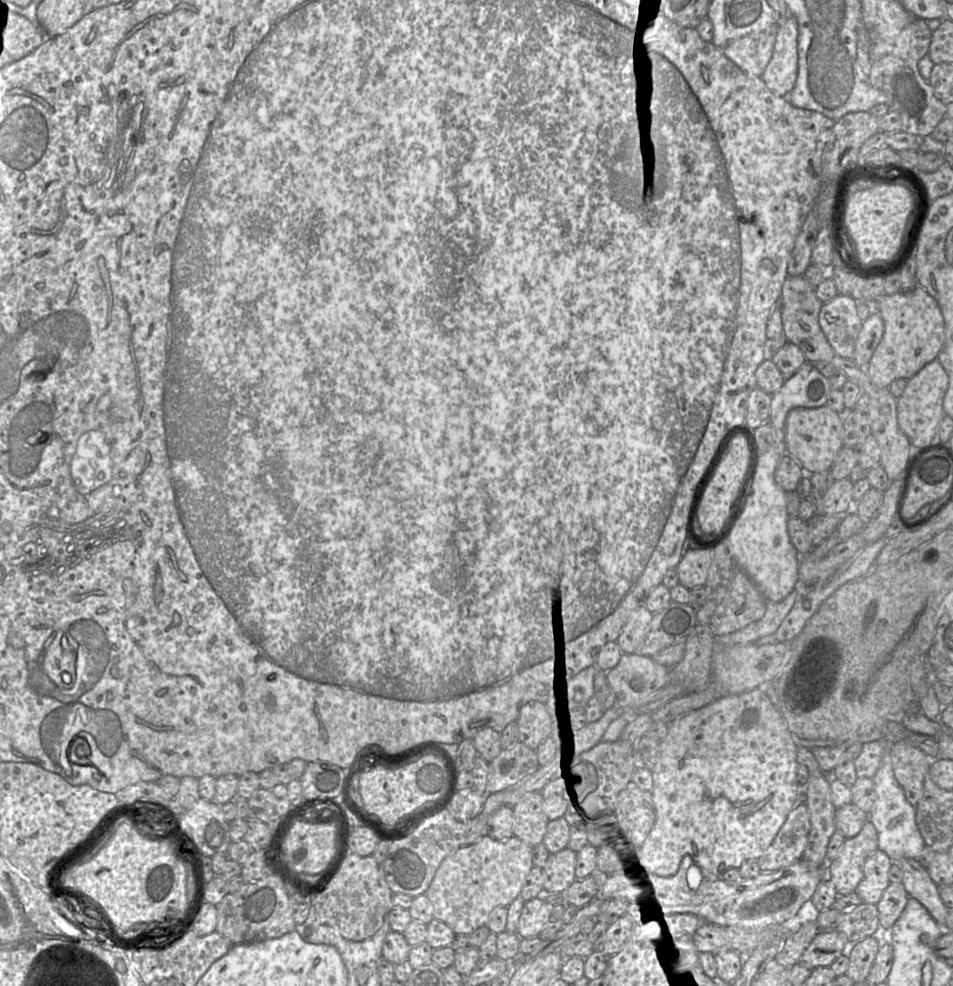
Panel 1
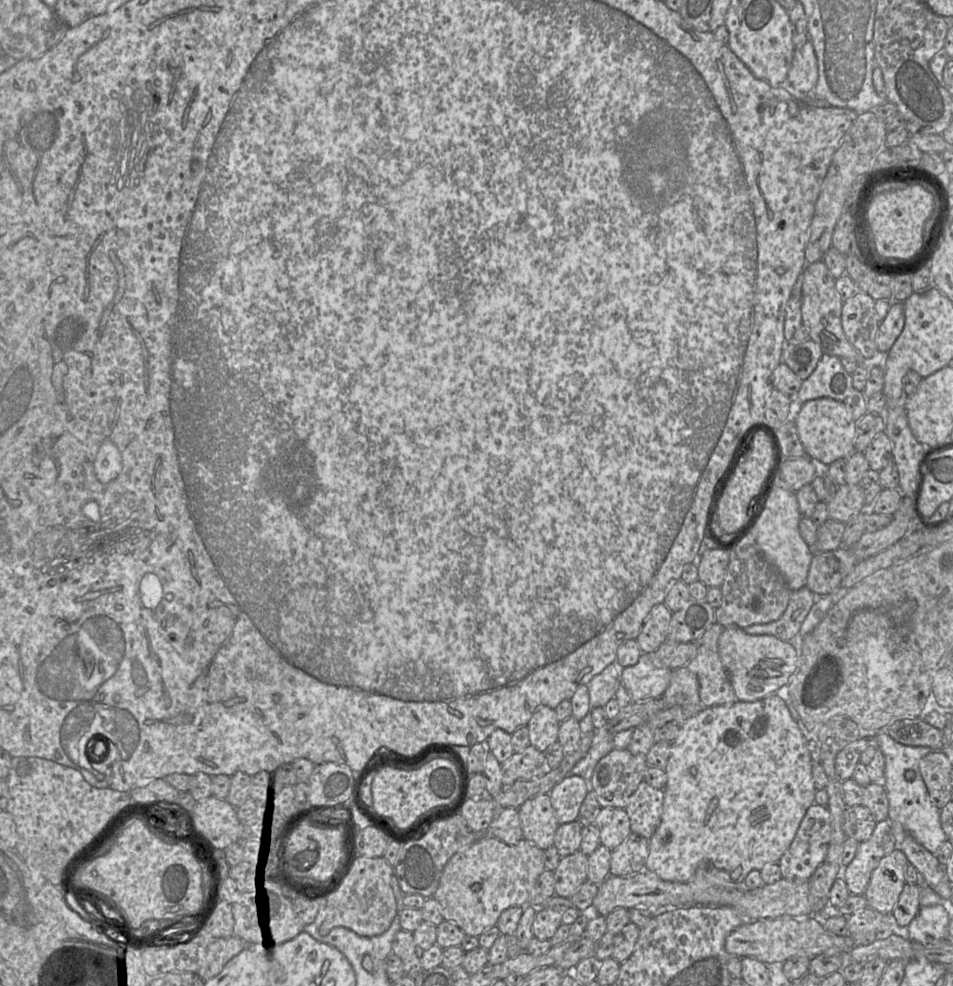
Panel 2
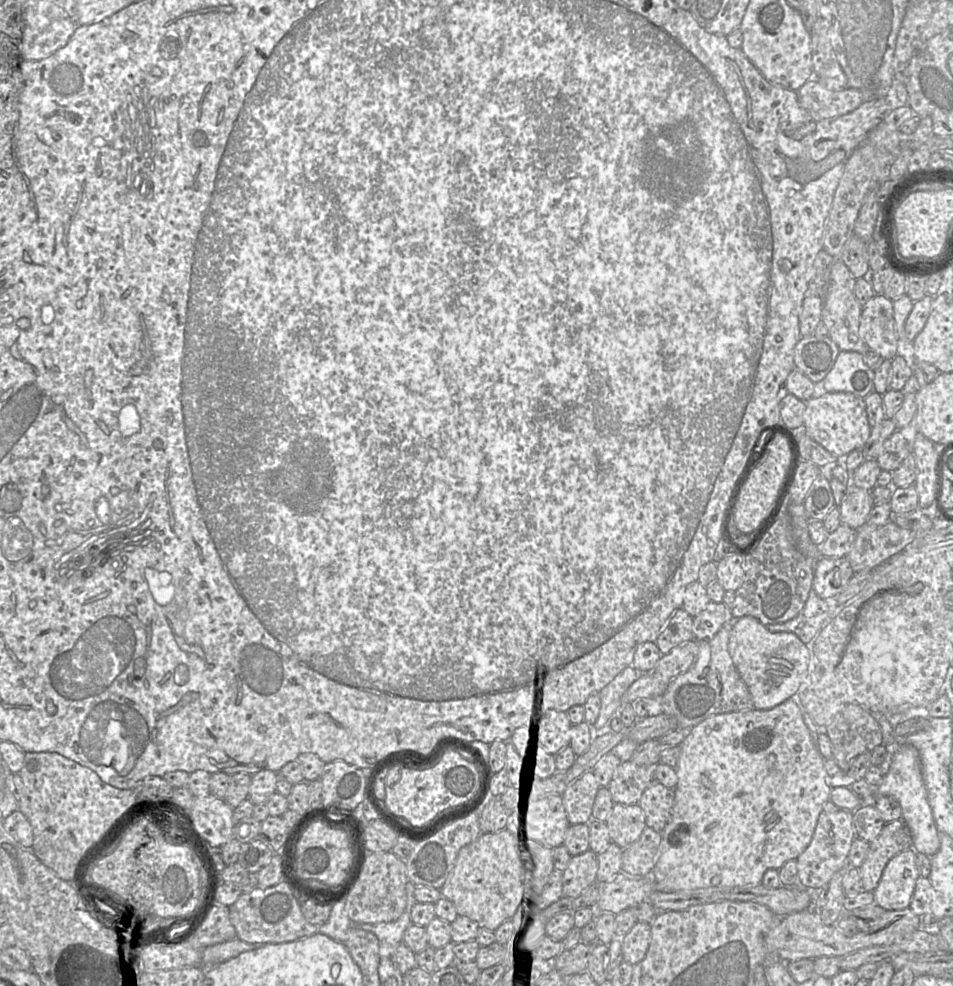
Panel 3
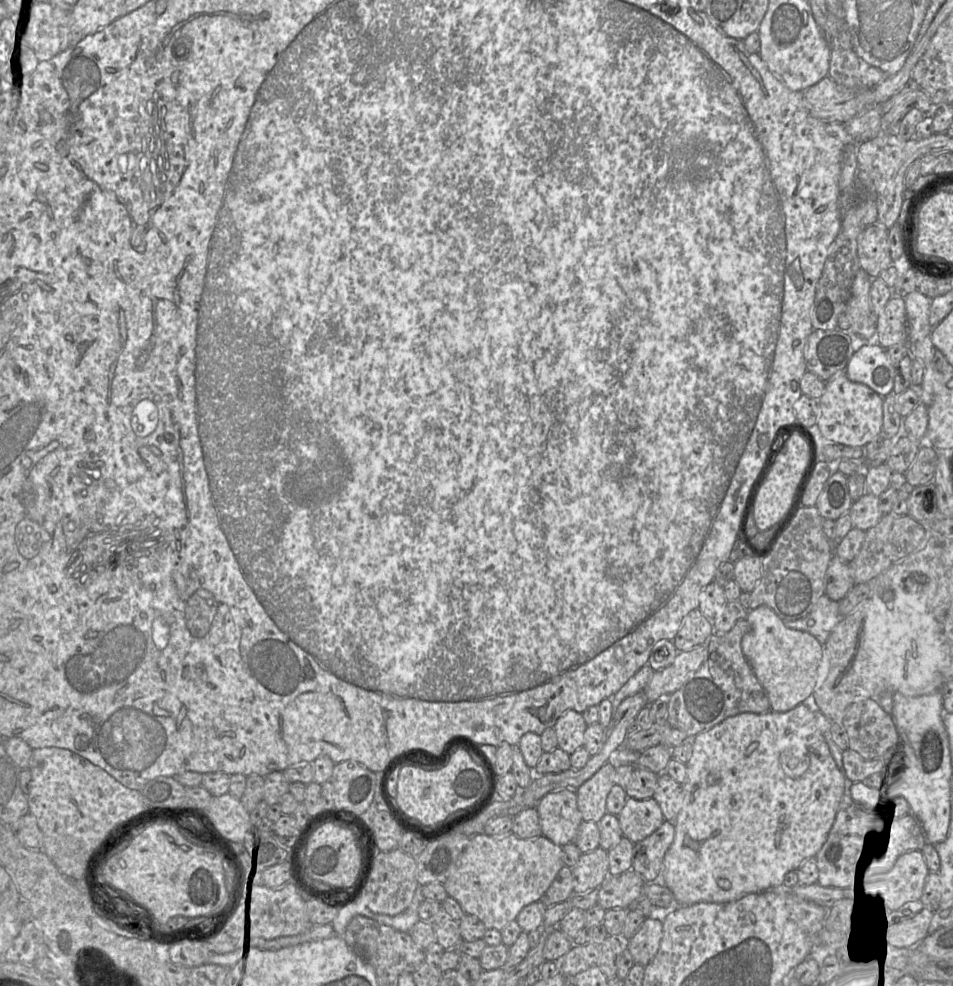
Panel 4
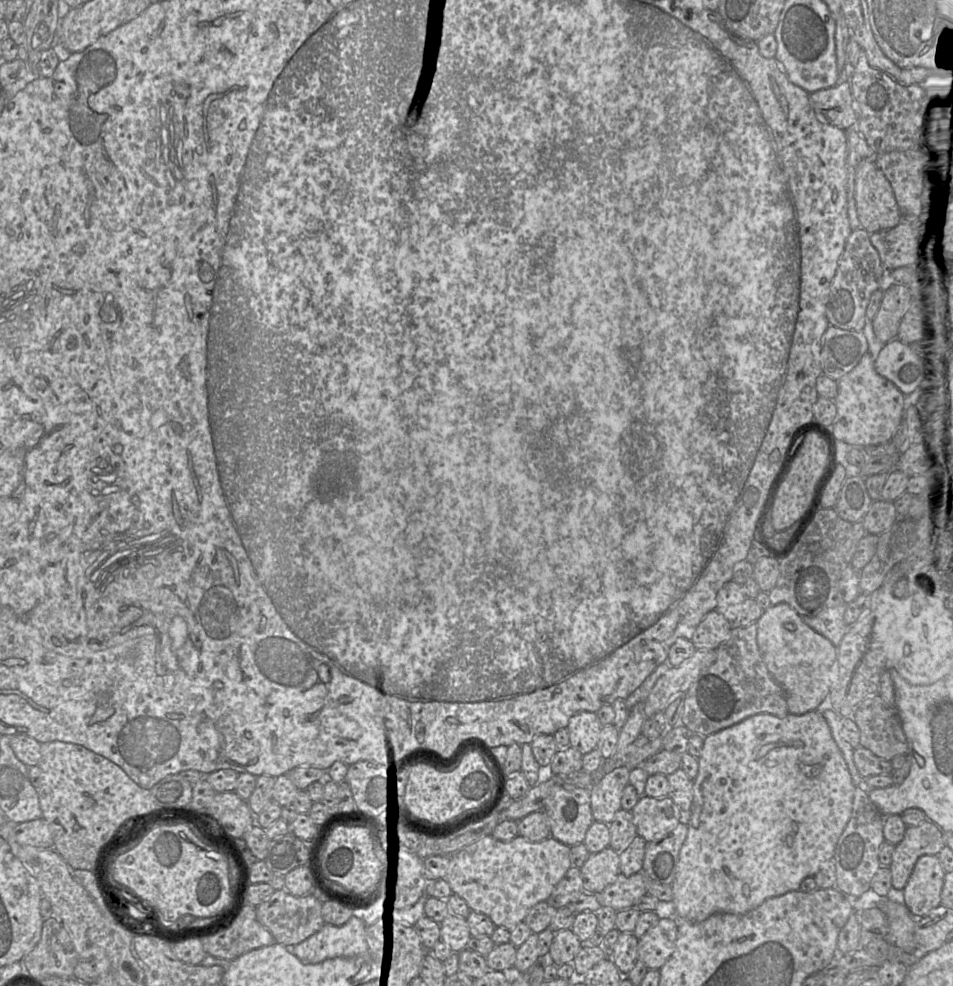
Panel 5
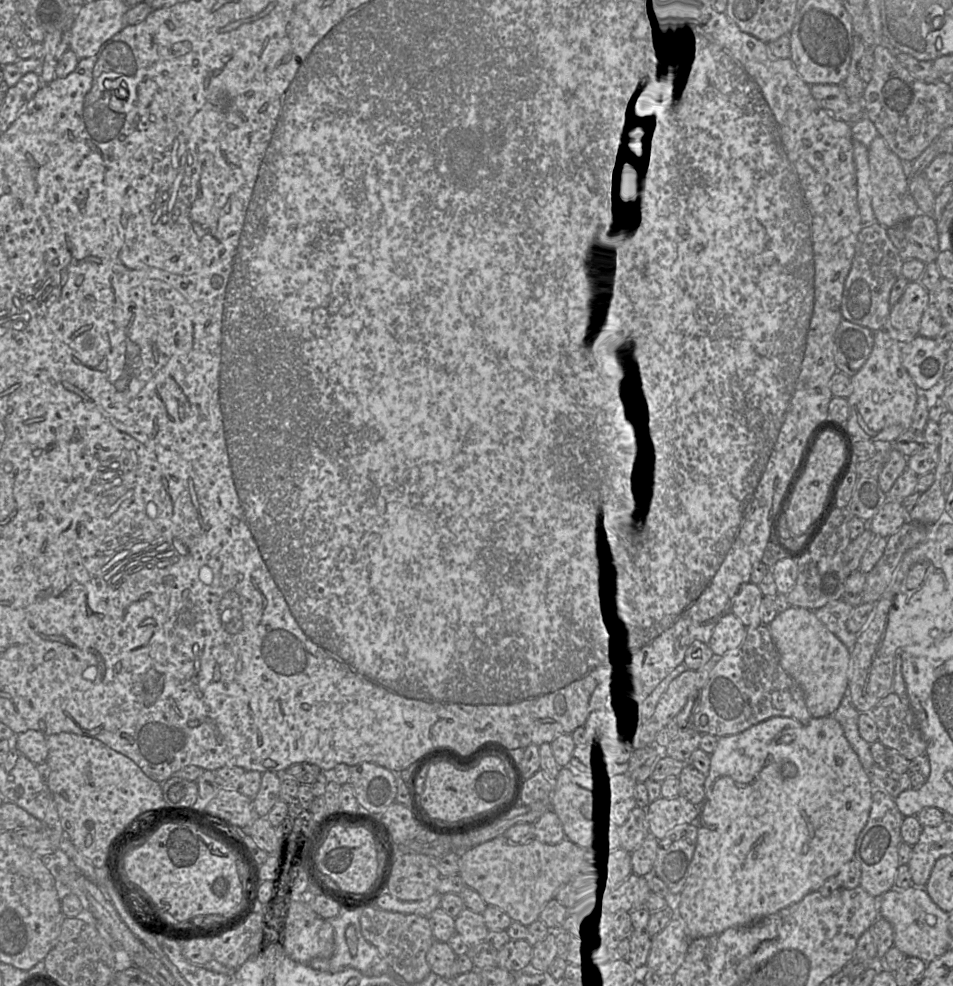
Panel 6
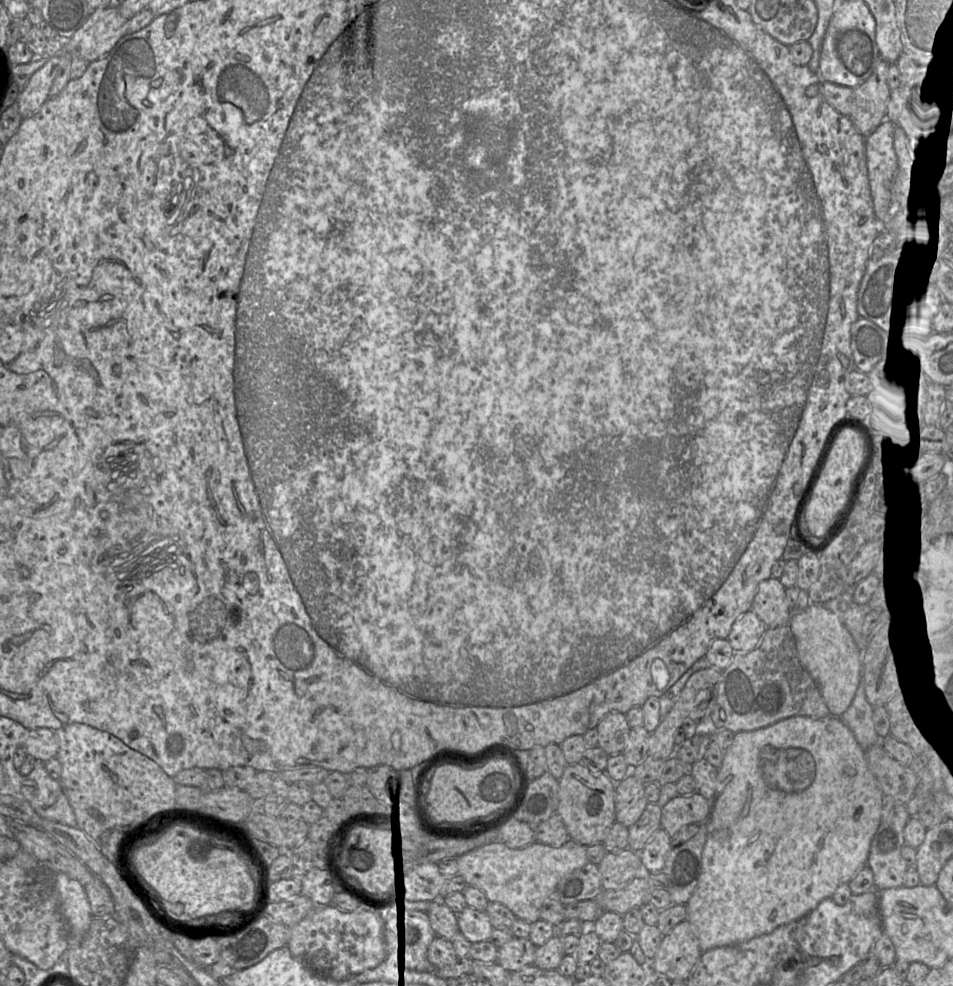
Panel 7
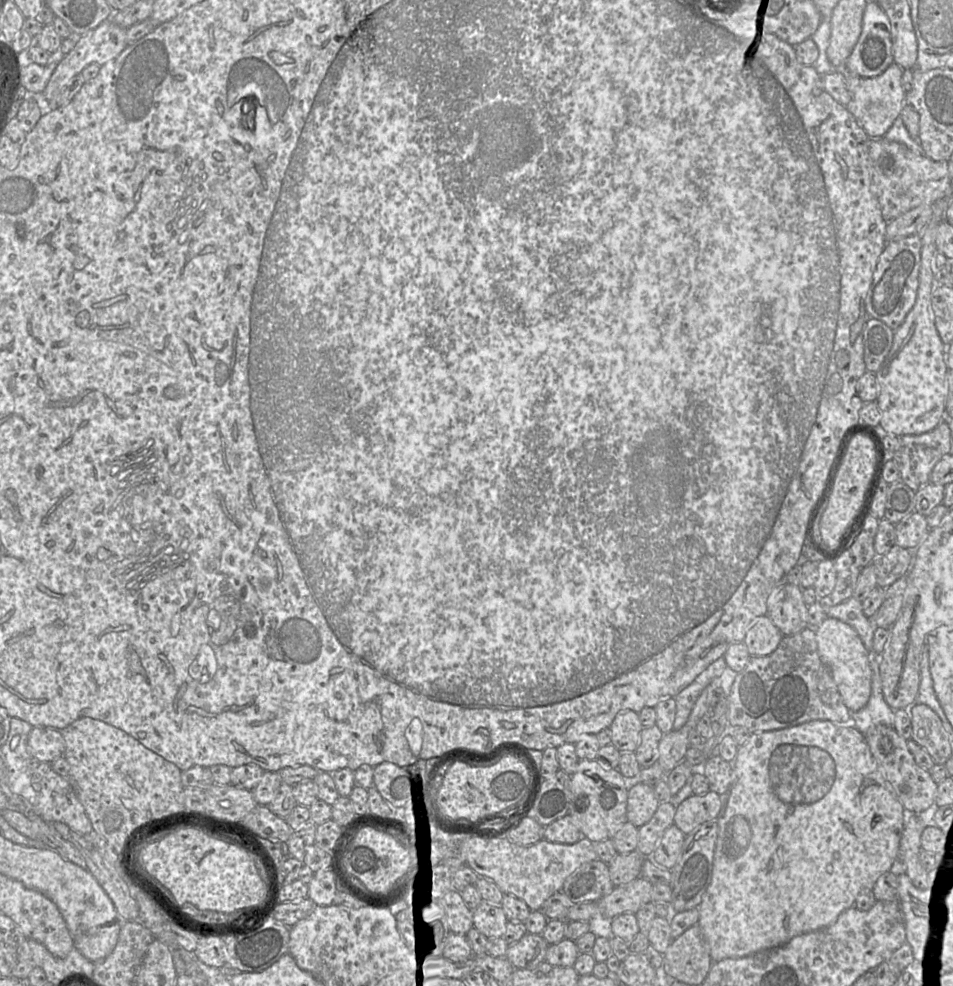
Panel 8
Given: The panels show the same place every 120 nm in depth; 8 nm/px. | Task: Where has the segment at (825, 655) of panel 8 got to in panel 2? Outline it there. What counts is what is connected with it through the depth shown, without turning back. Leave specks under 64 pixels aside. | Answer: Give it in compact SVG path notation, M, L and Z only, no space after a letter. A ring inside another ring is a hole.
M725 627L718 641L720 659L738 701L754 702L787 685L799 665L799 654L786 641L771 635L751 635L739 627Z

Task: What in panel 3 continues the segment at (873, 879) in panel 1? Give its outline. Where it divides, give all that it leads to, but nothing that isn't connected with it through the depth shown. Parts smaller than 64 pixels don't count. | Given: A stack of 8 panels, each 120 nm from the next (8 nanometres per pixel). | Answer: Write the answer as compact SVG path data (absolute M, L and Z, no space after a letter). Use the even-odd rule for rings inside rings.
M910 848L887 863L877 887L872 892L876 905L886 910L909 908L920 877L916 857L917 852Z

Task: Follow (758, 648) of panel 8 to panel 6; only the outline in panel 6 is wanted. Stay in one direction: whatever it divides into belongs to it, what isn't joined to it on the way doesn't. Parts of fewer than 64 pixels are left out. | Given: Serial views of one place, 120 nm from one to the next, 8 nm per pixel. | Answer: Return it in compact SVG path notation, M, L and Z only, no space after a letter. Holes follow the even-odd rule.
M732 613L723 616L715 625L707 643L714 655L723 656L735 651L745 640L747 627Z

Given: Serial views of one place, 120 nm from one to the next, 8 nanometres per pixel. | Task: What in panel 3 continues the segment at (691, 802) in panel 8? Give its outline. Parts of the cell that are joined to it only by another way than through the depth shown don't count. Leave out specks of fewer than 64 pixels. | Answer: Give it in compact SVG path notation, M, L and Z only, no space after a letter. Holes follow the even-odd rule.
M614 804L606 819L612 843L625 849L637 841L647 827L643 809L636 804Z

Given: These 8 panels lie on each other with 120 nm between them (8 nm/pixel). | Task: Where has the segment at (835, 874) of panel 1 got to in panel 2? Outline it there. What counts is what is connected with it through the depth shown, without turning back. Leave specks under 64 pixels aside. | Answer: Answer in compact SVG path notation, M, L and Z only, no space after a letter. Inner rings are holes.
M888 820L877 822L871 837L859 843L853 860L841 872L851 895L864 894L880 860L895 849L892 823Z

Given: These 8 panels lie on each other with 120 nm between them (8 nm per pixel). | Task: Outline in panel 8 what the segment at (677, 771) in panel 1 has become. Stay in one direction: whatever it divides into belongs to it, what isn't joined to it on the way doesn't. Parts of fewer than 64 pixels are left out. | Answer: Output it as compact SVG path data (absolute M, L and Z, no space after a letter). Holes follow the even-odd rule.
M812 720L789 728L754 732L745 744L738 746L736 757L732 762L731 785L727 794L724 796L723 809L716 819L716 823L718 831L713 857L712 878L701 903L697 907L699 911L699 920L697 925L700 927L708 943L710 956L713 962L727 958L743 957L764 949L781 946L788 943L792 938L798 935L817 931L833 924L844 910L854 907L855 900L861 892L872 891L877 879L882 874L894 870L896 866L899 865L899 844L904 824L904 808L884 779L882 772L871 755L864 735L852 723L839 723L829 720Z

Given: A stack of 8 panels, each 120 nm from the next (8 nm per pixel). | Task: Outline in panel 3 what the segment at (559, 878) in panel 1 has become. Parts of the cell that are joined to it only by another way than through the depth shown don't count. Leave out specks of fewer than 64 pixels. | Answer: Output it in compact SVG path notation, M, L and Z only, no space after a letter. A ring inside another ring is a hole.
M587 850L573 856L563 870L562 896L574 898L597 883L598 854Z

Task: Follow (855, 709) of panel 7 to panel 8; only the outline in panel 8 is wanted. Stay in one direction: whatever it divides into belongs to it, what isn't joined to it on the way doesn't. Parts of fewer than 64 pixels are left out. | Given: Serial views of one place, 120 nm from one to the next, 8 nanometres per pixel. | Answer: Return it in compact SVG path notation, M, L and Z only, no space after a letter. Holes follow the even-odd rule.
M872 654L872 683L871 694L866 705L852 713L851 723L862 733L875 725L892 726L894 710L884 699L881 685L881 675L878 666L878 657Z

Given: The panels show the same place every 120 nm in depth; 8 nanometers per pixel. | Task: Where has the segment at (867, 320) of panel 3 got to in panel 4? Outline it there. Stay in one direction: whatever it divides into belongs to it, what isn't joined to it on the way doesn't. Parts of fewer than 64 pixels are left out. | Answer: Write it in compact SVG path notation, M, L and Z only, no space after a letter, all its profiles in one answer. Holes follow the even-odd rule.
M893 296L877 317L876 336L878 345L889 348L906 345L908 328L904 298Z

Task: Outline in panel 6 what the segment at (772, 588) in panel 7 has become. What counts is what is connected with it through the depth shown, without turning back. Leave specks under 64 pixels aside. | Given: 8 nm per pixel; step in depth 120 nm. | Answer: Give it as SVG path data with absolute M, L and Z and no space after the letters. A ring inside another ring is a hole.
M747 583L740 587L733 599L731 613L735 615L745 627L762 625L761 602L764 595L756 584Z

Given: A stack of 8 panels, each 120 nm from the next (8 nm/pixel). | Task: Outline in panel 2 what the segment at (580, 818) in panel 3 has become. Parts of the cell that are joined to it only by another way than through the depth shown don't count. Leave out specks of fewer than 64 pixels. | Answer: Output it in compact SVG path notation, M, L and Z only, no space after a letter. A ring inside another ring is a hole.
M570 774L549 792L551 804L559 824L577 821L580 807L590 791L590 783Z

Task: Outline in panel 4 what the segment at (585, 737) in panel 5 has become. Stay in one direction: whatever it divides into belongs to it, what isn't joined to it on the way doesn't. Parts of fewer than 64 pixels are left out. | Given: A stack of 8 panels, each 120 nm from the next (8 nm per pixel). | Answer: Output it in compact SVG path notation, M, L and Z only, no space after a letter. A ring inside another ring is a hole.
M568 710L558 718L553 729L557 736L558 748L572 754L584 745L584 734L588 724L582 713Z

